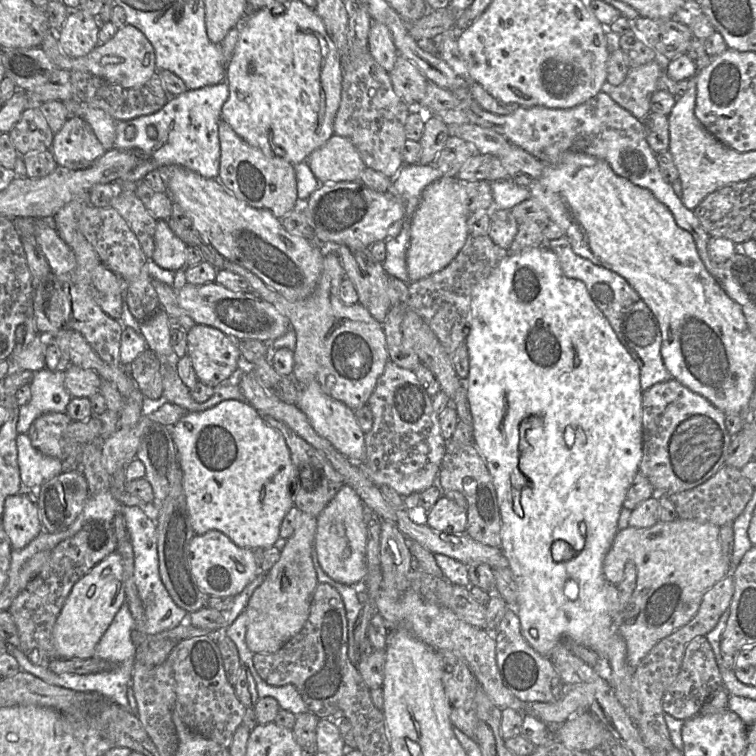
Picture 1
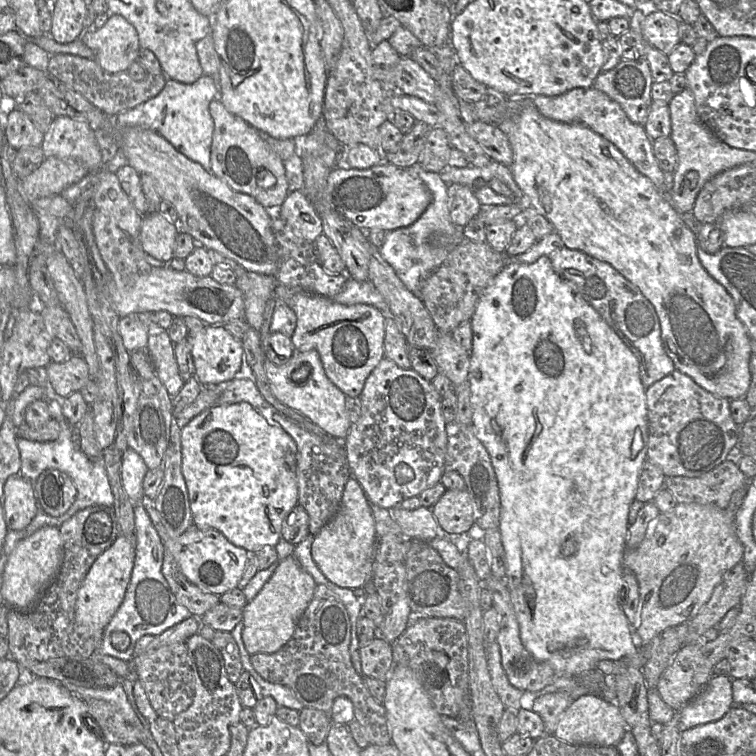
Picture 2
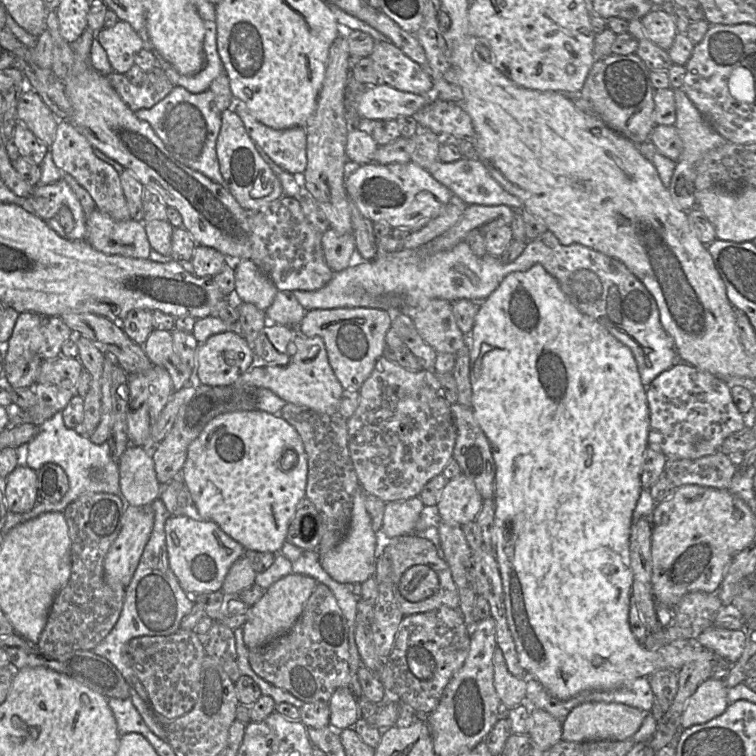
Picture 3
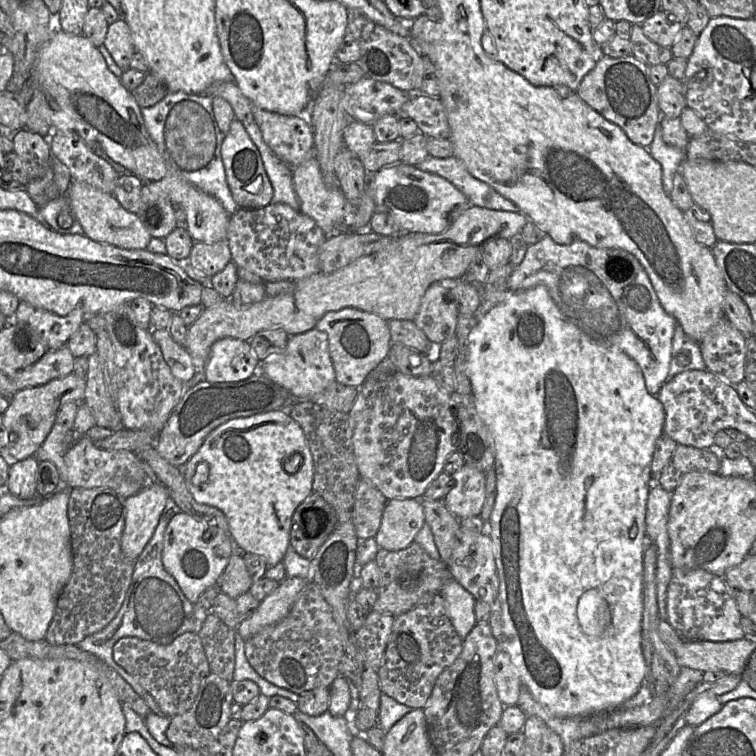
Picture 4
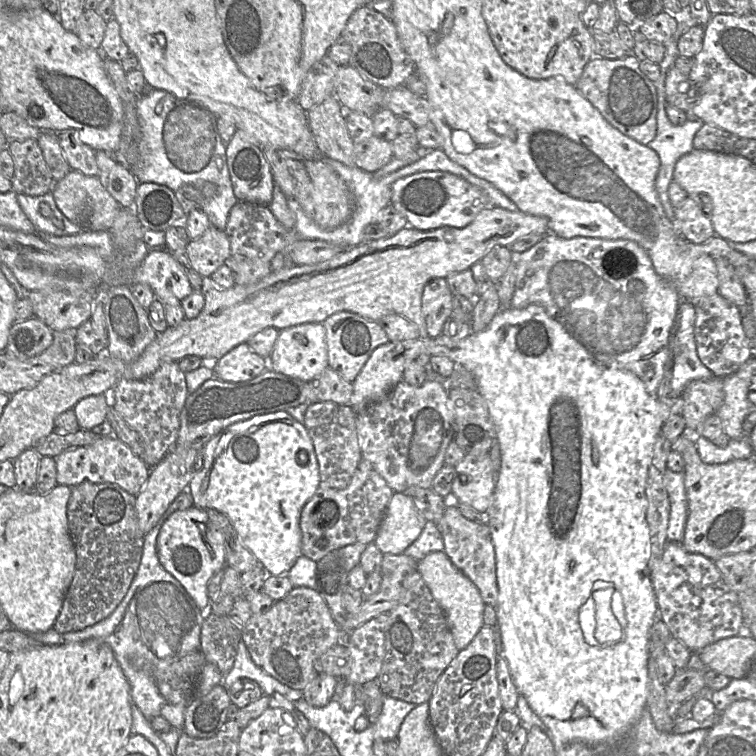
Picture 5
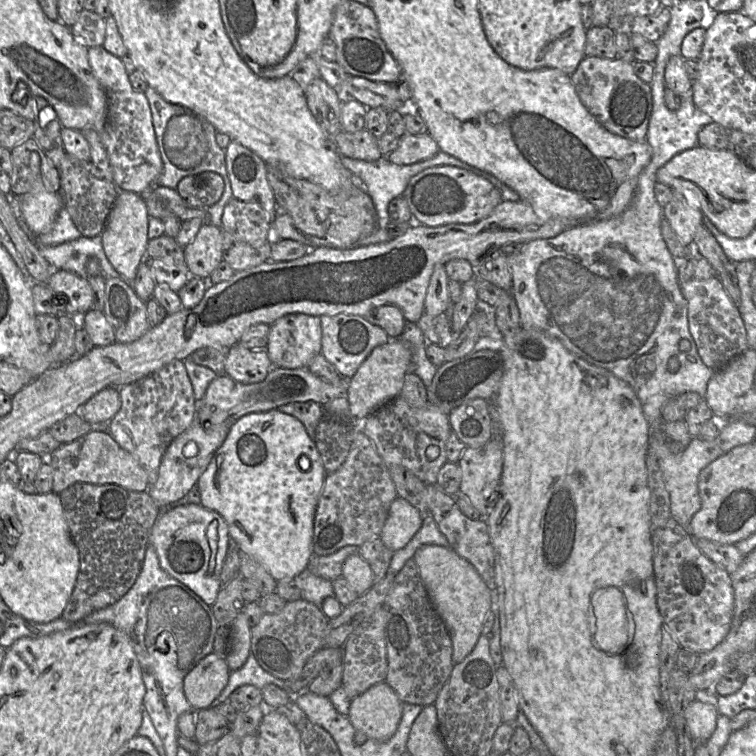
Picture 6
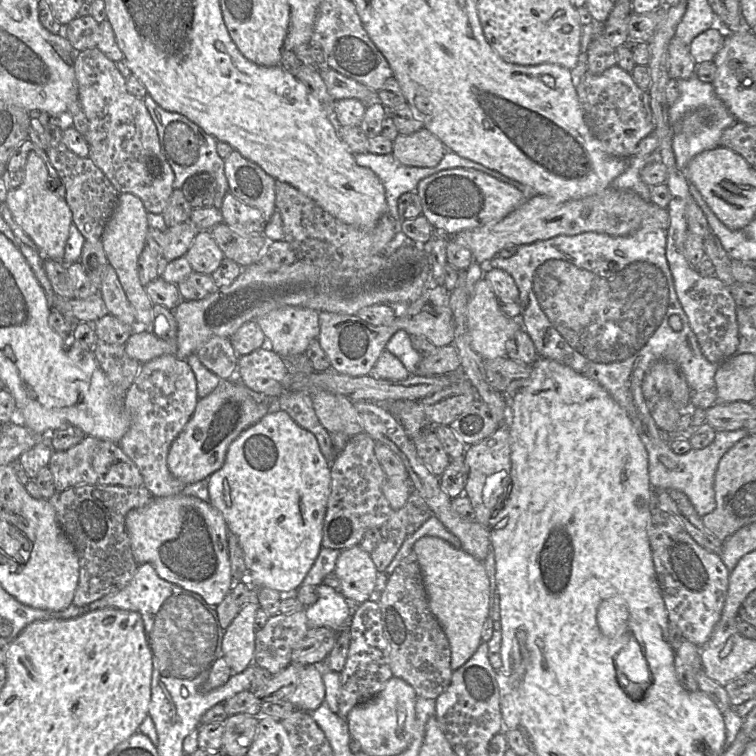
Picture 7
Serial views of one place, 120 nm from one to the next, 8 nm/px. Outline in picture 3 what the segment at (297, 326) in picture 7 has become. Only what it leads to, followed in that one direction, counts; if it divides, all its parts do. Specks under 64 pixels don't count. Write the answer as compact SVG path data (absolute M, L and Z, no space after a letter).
M297 334L292 342L296 347L285 365L270 365L255 360L254 367L245 372L233 386L268 389L286 403L307 407L328 415L339 414L338 409L344 389L329 364L327 351L319 336L306 337Z

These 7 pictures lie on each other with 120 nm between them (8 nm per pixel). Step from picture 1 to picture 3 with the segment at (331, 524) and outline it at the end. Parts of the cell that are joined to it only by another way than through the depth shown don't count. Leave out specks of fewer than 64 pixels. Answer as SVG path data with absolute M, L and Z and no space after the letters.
M360 485L353 497L351 522L345 538L334 549L319 557L320 565L325 572L341 584L362 584L373 577L376 571L380 542L378 534L373 531L371 517L365 507L365 494Z

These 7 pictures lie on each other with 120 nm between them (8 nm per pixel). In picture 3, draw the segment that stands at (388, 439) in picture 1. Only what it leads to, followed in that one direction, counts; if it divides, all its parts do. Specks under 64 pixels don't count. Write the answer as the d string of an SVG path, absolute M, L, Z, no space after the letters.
M381 356L375 363L370 376L364 381L359 390L359 404L351 418L347 419L348 445L350 457L353 462L358 481L367 494L376 496L383 502L394 502L419 497L423 487L435 476L442 473L444 467L453 456L453 449L457 437L457 429L451 414L451 405L446 400L443 389L433 370L408 371L407 369L391 362Z

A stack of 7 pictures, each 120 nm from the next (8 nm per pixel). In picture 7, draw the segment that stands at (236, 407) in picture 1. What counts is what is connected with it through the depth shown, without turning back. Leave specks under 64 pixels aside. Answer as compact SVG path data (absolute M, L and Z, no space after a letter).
M270 411L260 421L245 430L229 446L223 467L213 473L208 479L209 503L221 512L227 523L229 532L238 537L248 569L248 582L251 583L252 586L267 587L281 594L287 594L297 591L303 584L305 577L323 548L323 525L331 493L330 467L331 463L323 456L316 437L310 431L300 427L285 411Z

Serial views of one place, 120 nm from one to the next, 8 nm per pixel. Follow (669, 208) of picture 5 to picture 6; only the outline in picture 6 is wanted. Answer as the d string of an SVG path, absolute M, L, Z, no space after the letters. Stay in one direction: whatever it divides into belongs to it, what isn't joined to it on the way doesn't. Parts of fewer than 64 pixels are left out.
M653 72L650 86L652 93L652 113L648 124L646 142L652 148L652 157L648 163L648 169L645 173L647 173L648 180L653 180L653 183L657 183L657 170L664 166L678 153L698 146L699 131L704 126L712 123L713 120L708 114L699 110L694 104L693 93L691 89L680 96L681 104L678 110L669 110L664 100L664 76L660 76L660 72Z

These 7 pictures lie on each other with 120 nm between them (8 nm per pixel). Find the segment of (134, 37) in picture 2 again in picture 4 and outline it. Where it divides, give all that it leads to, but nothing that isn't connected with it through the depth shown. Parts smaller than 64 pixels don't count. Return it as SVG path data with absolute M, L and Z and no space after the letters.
M119 18L108 26L104 46L123 71L130 69L130 62L136 49L132 41L130 28L124 18Z

